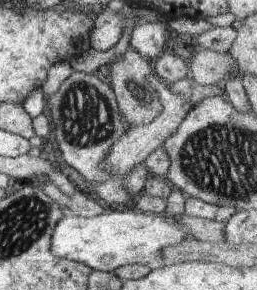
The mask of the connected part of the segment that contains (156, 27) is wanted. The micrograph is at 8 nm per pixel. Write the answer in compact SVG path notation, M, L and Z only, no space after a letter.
M147 22L134 27L129 43L142 57L152 59L160 55L167 41L168 31L164 22Z

